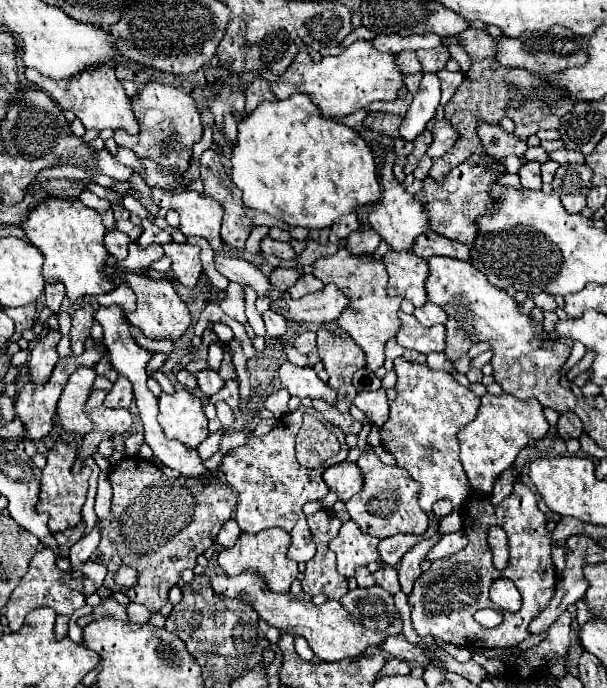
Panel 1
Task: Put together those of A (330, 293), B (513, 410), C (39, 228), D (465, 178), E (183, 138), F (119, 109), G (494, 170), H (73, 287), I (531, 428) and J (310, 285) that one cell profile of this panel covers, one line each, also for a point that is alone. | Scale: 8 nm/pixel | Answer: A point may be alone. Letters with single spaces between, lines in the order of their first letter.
A
B I
C H
D G
E
F
J

